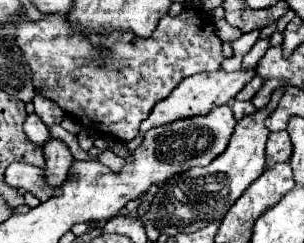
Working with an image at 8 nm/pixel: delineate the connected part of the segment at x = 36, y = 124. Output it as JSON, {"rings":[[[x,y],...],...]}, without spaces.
{"rings":[[[29,114],[25,124],[23,124],[25,134],[29,136],[29,140],[37,146],[43,146],[49,140],[49,128],[41,122],[41,118],[37,114]]]}

